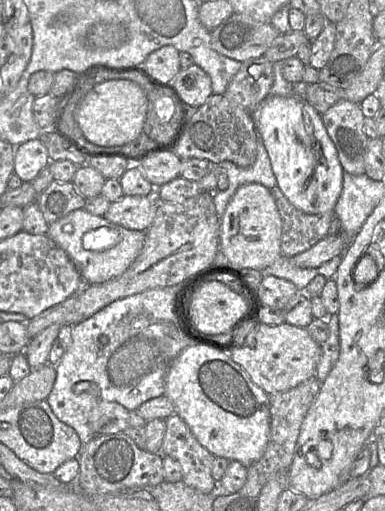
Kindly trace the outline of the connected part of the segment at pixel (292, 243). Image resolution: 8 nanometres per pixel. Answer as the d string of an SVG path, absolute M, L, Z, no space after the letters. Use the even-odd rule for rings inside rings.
M278 185L270 191L282 219L281 255L297 255L328 235L334 211L308 214L296 208Z

